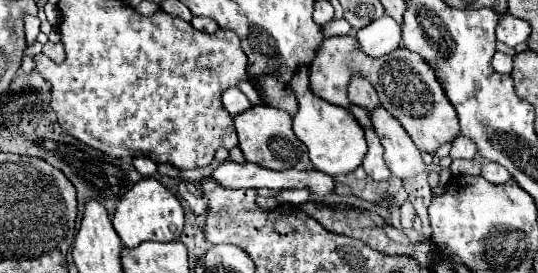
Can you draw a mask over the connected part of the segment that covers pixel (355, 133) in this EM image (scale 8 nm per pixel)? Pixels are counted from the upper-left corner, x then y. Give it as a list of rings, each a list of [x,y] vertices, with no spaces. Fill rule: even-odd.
[[[299,68],[291,80],[293,94],[297,98],[299,110],[293,116],[293,132],[295,136],[307,146],[309,158],[313,166],[329,176],[341,176],[353,172],[357,166],[361,166],[361,160],[367,152],[363,128],[359,122],[341,106],[333,106],[323,98],[315,98],[315,94],[309,88],[309,72]]]

